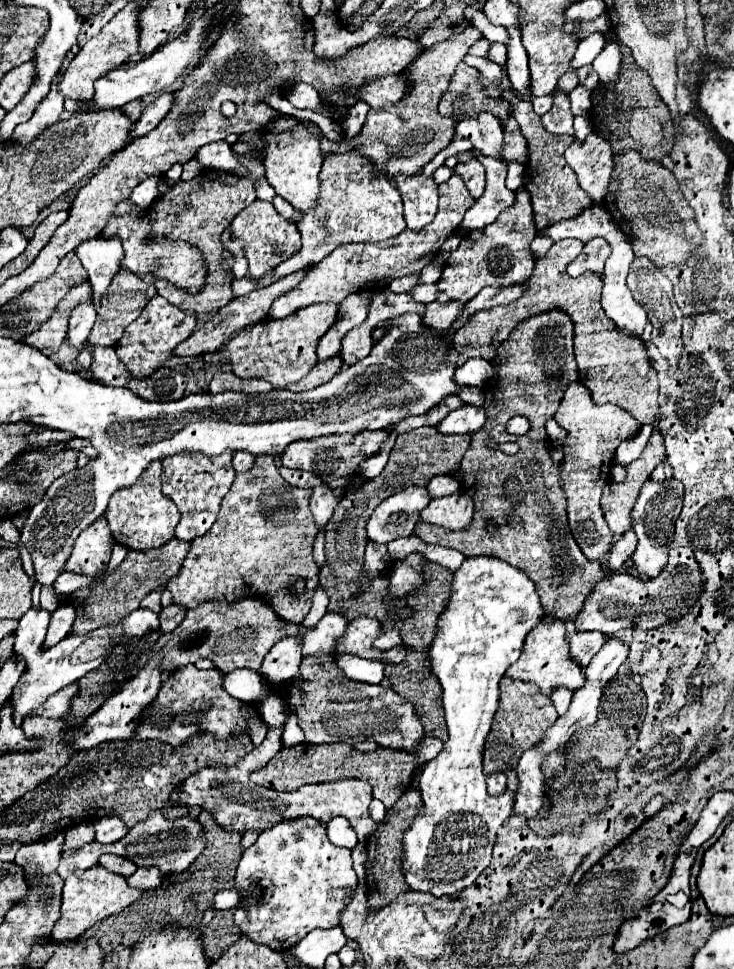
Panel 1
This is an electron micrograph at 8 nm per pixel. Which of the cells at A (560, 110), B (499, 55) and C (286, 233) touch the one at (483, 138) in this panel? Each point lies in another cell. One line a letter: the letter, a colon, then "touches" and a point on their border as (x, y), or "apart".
A: apart
B: apart
C: apart

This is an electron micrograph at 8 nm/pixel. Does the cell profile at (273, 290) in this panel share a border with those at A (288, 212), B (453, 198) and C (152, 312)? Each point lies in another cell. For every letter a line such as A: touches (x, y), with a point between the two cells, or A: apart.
A: apart
B: touches (288, 291)
C: touches (180, 343)

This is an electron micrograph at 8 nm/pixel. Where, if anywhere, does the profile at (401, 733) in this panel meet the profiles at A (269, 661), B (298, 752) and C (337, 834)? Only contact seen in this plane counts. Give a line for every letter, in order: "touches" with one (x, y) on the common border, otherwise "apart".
A: touches (299, 672)
B: touches (402, 749)
C: apart

